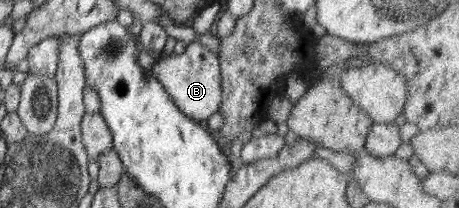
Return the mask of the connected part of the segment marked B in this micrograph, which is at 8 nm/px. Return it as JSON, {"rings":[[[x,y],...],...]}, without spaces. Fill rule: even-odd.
{"rings":[[[192,41],[192,43],[186,43],[181,54],[162,56],[160,61],[154,62],[149,71],[144,70],[144,72],[152,80],[160,82],[163,89],[172,97],[172,102],[188,118],[205,125],[208,117],[217,112],[221,97],[221,73],[215,53],[215,49],[206,48]]]}

